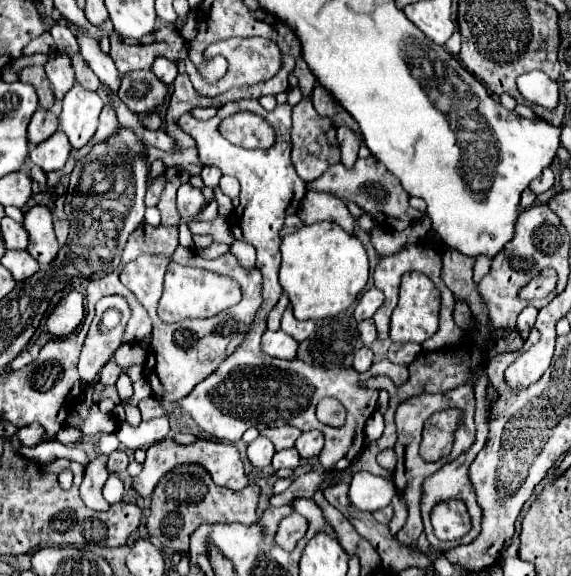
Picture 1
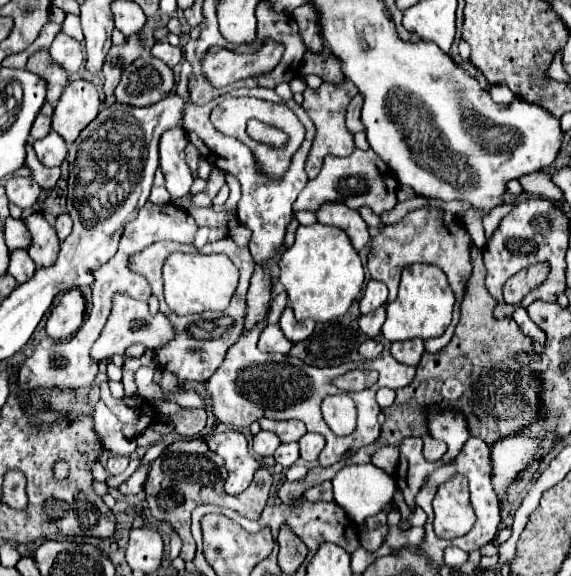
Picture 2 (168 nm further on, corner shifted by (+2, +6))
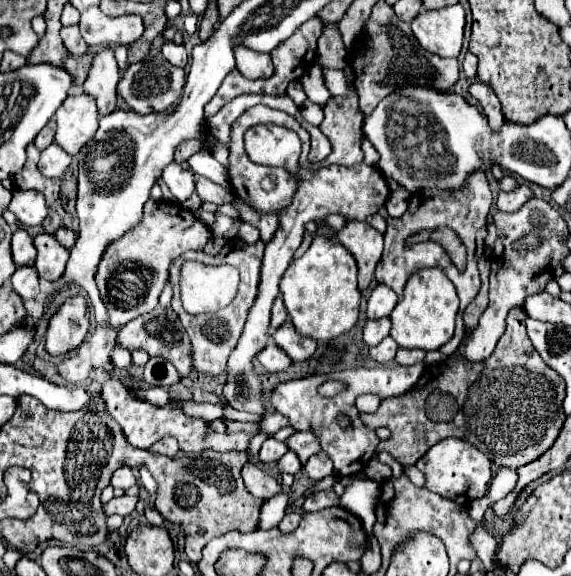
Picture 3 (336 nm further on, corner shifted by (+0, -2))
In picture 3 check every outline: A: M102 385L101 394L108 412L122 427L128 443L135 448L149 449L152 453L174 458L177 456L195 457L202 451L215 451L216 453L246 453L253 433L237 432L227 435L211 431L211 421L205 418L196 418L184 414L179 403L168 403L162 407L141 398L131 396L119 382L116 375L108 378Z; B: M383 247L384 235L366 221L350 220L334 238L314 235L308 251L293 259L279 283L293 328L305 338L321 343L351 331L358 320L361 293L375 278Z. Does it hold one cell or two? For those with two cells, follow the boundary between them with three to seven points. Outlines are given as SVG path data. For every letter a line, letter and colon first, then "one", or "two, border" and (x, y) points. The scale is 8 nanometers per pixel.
A: two, border (149, 449), (162, 436), (172, 436), (178, 444), (180, 453)
B: two, border (336, 236), (339, 243), (351, 254), (355, 261), (357, 288), (361, 292)

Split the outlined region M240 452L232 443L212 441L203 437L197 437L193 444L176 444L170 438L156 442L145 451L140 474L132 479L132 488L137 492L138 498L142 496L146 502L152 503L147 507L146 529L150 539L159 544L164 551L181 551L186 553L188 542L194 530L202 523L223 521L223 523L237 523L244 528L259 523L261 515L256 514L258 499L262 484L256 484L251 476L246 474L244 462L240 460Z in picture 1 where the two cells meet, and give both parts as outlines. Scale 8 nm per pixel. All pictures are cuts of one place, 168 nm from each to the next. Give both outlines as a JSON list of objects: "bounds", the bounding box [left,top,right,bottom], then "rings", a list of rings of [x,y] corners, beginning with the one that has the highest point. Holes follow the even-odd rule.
[{"bounds":[131,436,252,502],"rings":[[[203,436],[197,437],[193,444],[181,445],[176,444],[176,442],[169,438],[162,440],[162,442],[156,442],[156,444],[153,444],[153,446],[150,446],[150,448],[145,451],[145,461],[143,462],[142,470],[138,476],[132,479],[131,485],[137,492],[136,496],[138,496],[138,498],[142,496],[142,498],[148,502],[160,478],[162,478],[164,474],[167,474],[169,470],[172,470],[172,468],[178,465],[196,464],[203,466],[203,468],[211,474],[213,482],[218,486],[241,492],[241,490],[244,490],[244,487],[252,483],[252,480],[251,476],[246,474],[244,462],[240,459],[240,452],[232,443],[213,442],[210,439],[205,439],[205,436]]]},{"bounds":[146,464,262,553],"rings":[[[196,464],[178,465],[167,474],[164,474],[156,485],[156,489],[152,491],[149,504],[152,503],[150,508],[147,507],[148,515],[146,519],[146,529],[148,529],[150,539],[159,544],[164,551],[171,548],[169,551],[181,551],[186,553],[188,549],[188,542],[190,542],[191,535],[194,530],[202,523],[209,523],[223,521],[223,523],[237,523],[244,528],[249,525],[259,523],[261,515],[256,514],[258,508],[258,499],[260,498],[262,484],[256,484],[255,481],[244,487],[241,492],[229,490],[229,488],[222,488],[213,482],[211,474]]]}]

